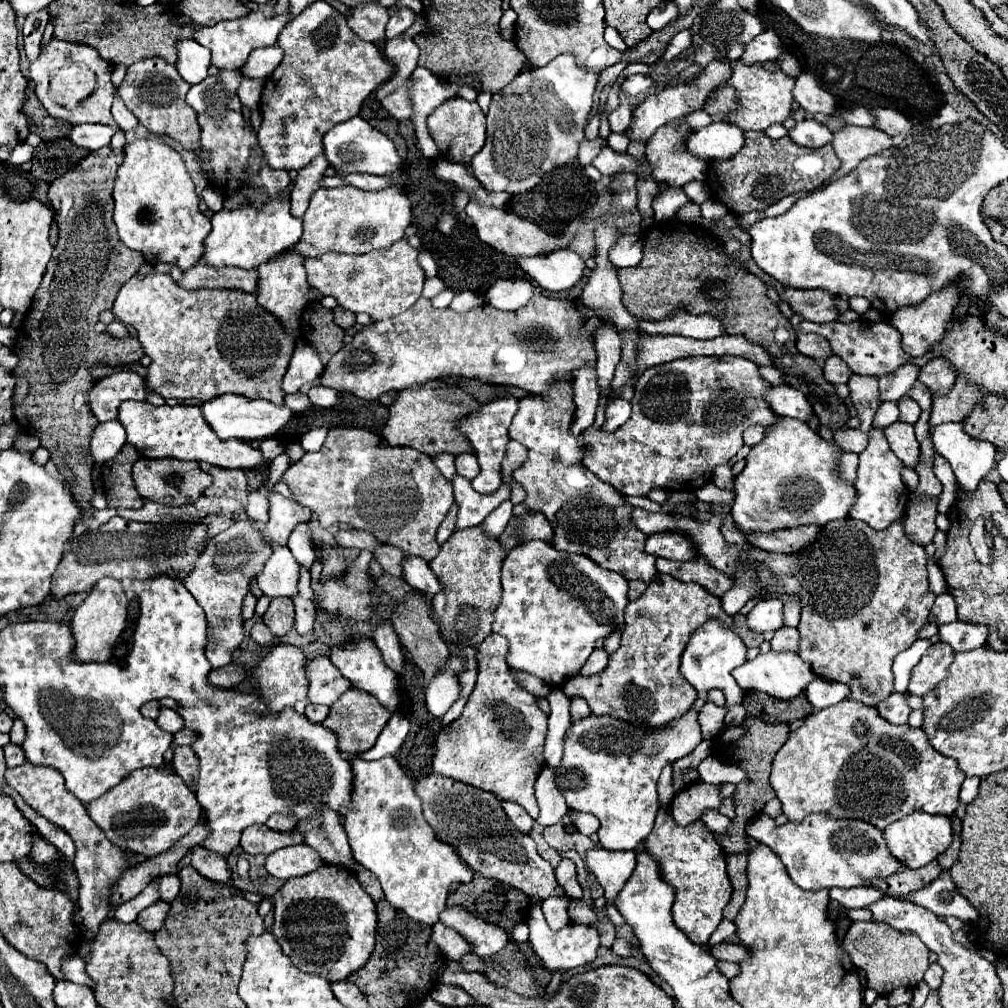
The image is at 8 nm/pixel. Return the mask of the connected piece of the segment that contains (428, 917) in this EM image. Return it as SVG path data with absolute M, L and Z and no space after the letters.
M386 756L374 762L356 758L352 760L352 766L356 774L354 808L348 814L348 818L344 818L344 828L346 828L356 862L360 862L364 868L368 868L370 872L378 876L384 896L388 898L392 906L396 906L398 910L404 910L416 922L436 924L440 912L446 908L450 886L454 882L472 880L472 870L468 870L468 866L462 862L462 858L452 846L436 838L432 826L422 816L422 802L412 788L412 780L400 768L394 756Z

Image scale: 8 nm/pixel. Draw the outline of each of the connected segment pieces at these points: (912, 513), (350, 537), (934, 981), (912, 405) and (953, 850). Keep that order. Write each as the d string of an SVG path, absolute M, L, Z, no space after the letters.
M912 498L908 508L906 508L906 514L904 514L904 528L906 528L906 534L912 538L912 542L916 544L930 544L932 538L934 538L934 532L936 532L936 504L938 500L936 498Z
M354 528L352 530L338 530L336 540L344 548L358 548L358 550L370 550L370 552L374 552L378 546L382 546L382 542L378 542L370 532L354 530Z
M936 962L930 964L930 968L924 974L924 982L928 984L930 990L936 990L940 986L940 982L942 982L942 966L936 964Z
M904 396L902 400L898 400L898 408L900 408L900 420L908 422L908 424L916 424L920 415L921 408L916 404L916 400Z
M952 816L952 826L954 826L954 840L952 840L952 844L948 846L948 850L938 858L938 864L940 864L942 868L946 868L946 870L956 862L958 850L960 850L960 826L962 826L962 822L960 822L956 816Z

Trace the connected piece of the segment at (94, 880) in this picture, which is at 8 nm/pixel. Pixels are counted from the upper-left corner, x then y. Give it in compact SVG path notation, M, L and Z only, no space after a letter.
M24 762L22 766L8 768L6 770L6 782L26 800L30 808L34 808L40 816L68 832L72 842L76 844L76 858L72 860L74 870L78 874L80 882L80 894L78 894L78 906L80 906L80 918L84 924L84 940L90 944L100 928L100 924L108 916L108 906L104 906L104 890L108 890L108 882L114 882L120 878L120 874L130 866L128 856L114 846L104 832L92 822L88 816L84 804L64 786L64 776L50 766L36 766L30 762Z

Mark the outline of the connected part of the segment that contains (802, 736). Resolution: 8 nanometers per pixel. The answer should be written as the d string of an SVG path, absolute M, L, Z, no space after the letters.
M842 700L840 704L812 712L802 720L786 744L776 752L770 782L782 802L784 814L792 822L804 820L812 812L822 812L836 818L866 820L884 830L888 824L916 810L952 816L960 804L958 792L964 778L966 776L960 772L956 760L934 750L922 728L890 724L880 718L876 708L864 706L856 700Z

